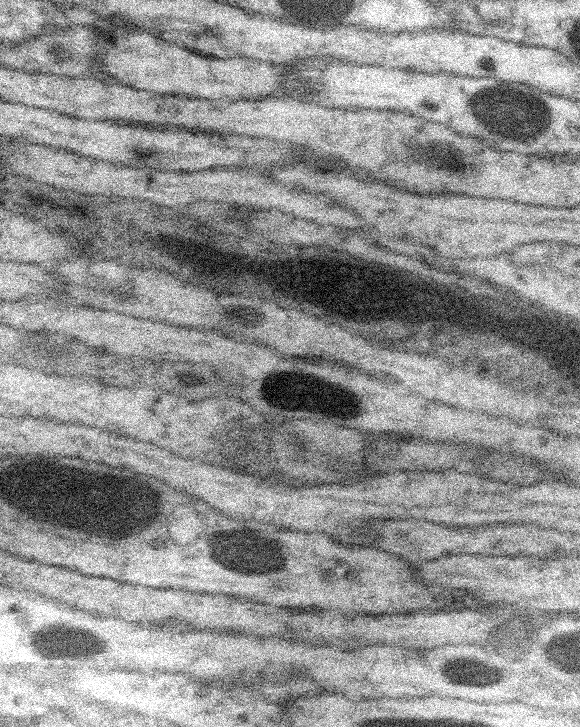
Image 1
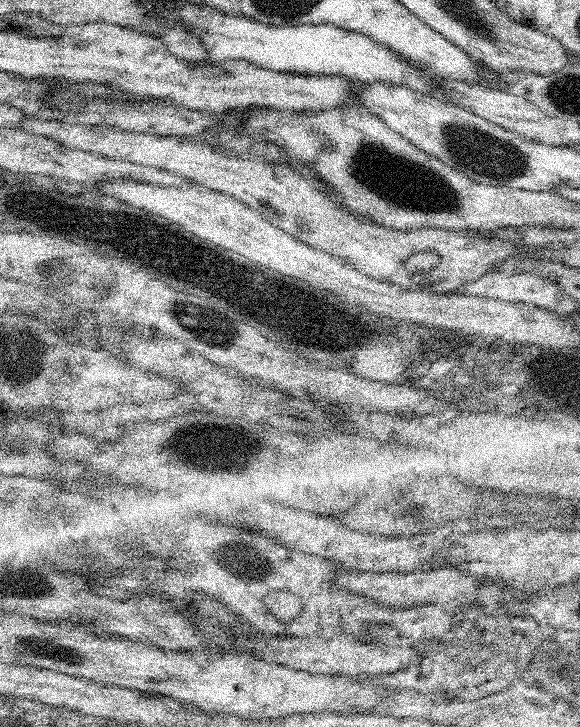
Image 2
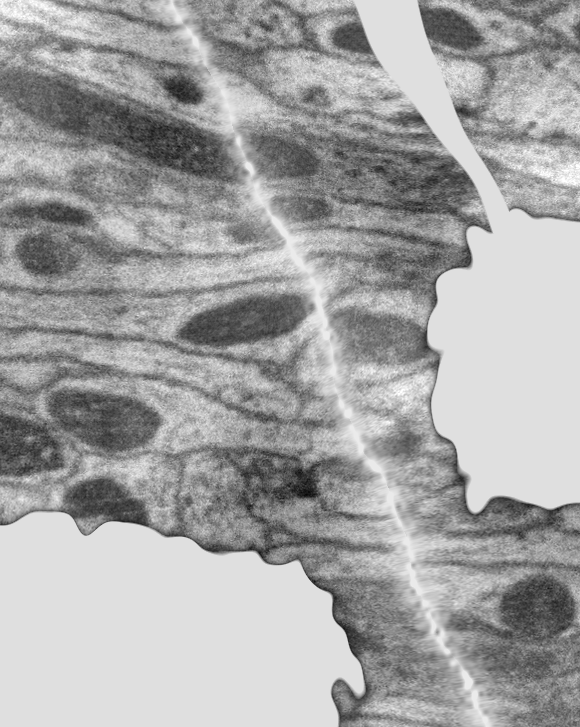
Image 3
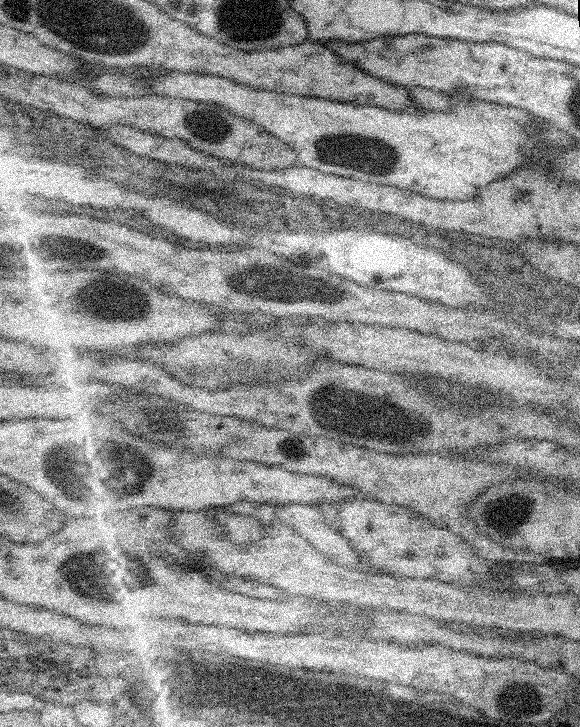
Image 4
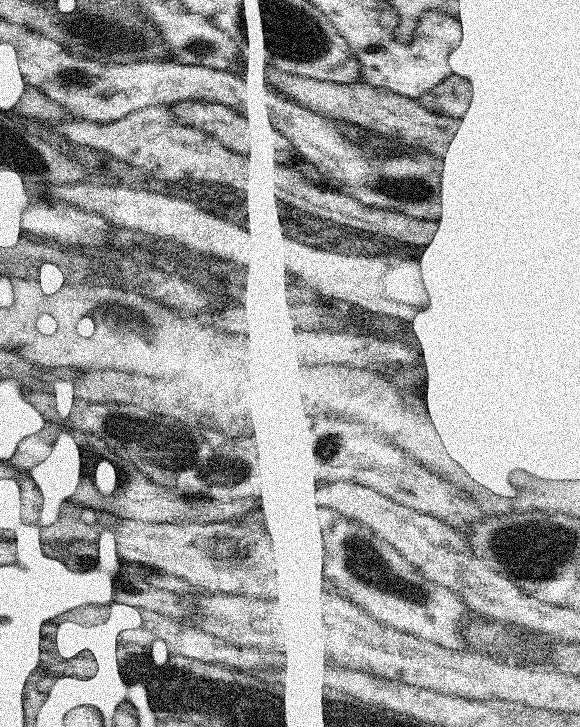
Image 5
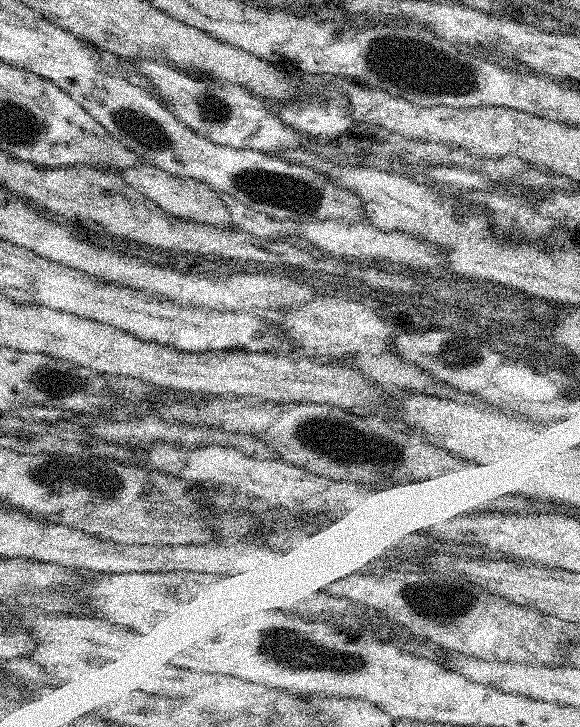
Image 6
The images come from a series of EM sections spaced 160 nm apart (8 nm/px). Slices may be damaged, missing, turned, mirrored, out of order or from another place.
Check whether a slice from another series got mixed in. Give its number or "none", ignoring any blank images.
none

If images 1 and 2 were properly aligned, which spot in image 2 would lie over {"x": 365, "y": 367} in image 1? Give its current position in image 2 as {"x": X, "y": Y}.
{"x": 352, "y": 396}

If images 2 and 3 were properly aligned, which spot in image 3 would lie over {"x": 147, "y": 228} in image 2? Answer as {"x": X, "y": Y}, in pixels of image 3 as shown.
{"x": 169, "y": 128}

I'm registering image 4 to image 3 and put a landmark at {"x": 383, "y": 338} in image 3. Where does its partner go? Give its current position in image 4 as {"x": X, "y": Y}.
{"x": 403, "y": 428}

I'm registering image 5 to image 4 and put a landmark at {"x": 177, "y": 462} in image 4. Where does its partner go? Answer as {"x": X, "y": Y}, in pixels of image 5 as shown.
{"x": 184, "y": 488}

